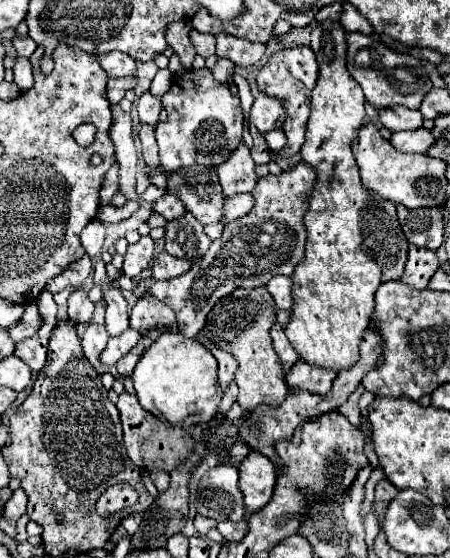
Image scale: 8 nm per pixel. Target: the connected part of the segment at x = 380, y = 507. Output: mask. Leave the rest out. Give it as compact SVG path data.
M380 480L376 484L376 498L374 498L374 504L376 504L376 516L380 518L388 506L388 502L396 496L398 488L394 488L394 484L390 484L390 480Z

